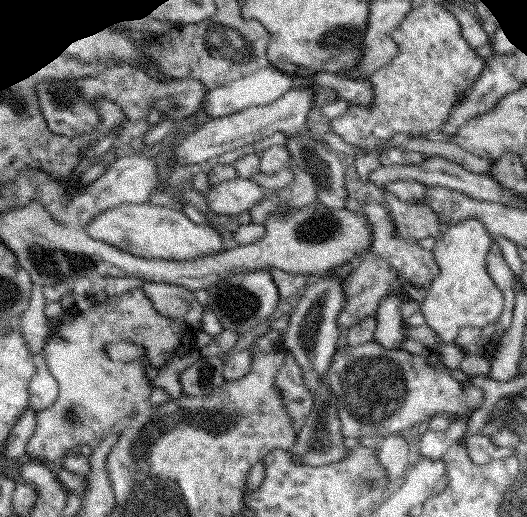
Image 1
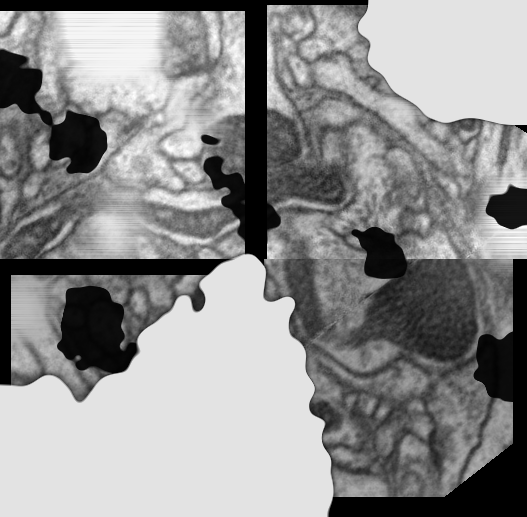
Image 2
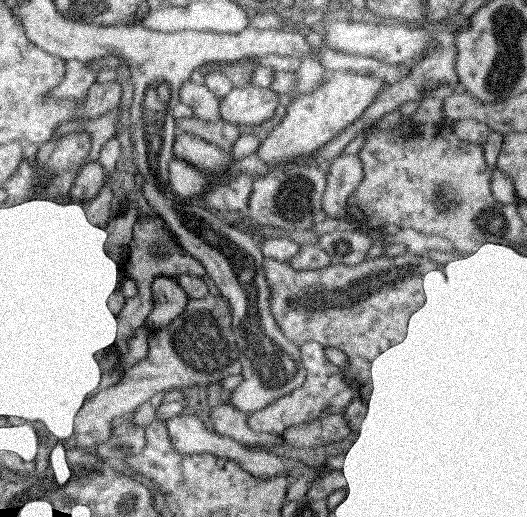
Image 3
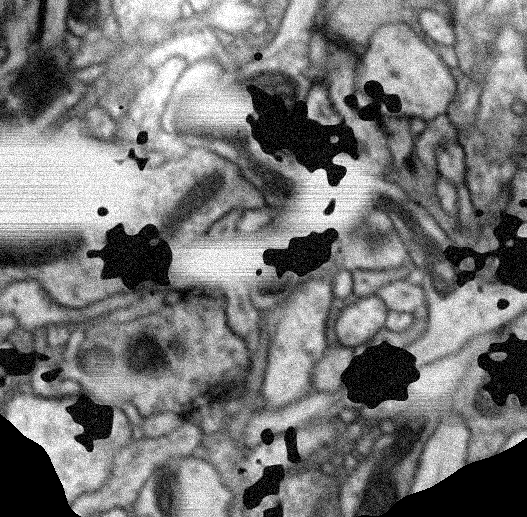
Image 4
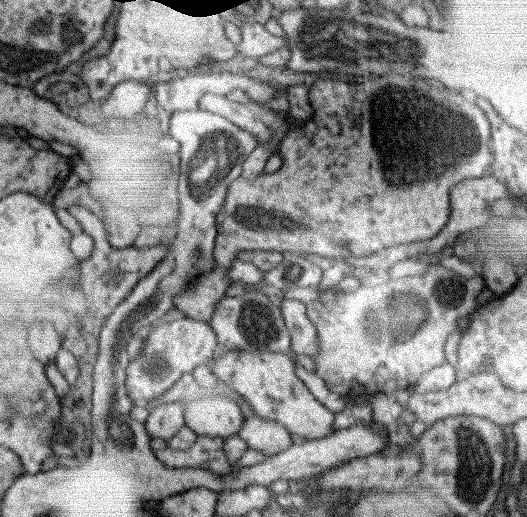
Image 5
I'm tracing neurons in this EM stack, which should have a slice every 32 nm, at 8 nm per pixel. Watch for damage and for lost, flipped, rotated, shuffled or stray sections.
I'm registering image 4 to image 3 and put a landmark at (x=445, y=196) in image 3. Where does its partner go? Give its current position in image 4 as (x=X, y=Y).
(x=148, y=355)

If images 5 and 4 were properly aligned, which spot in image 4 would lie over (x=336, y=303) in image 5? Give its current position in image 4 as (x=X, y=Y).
(x=193, y=304)

